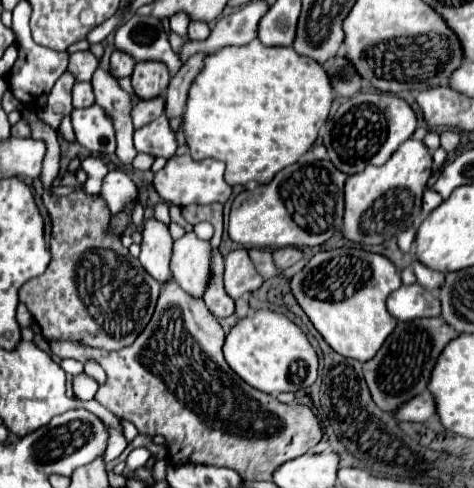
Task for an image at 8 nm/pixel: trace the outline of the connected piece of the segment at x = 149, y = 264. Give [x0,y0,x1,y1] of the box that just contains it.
[139,217,173,285]

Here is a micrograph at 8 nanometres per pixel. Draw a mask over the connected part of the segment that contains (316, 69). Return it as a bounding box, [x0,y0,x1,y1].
[183,39,333,185]

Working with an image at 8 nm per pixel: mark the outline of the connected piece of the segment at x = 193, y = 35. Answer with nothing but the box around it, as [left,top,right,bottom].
[187,21,209,39]

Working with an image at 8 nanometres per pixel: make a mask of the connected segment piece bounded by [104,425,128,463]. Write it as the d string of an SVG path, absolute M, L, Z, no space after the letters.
M105 425L105 427L107 427L107 431L109 431L109 441L105 451L104 460L108 463L123 453L128 442L124 435L116 429L110 428L108 425Z

